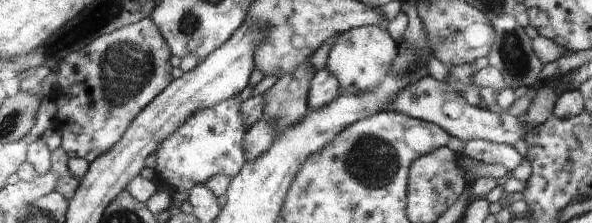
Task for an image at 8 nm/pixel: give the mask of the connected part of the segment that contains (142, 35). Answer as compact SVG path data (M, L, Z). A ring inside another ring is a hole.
M149 16L137 22L122 26L120 29L114 30L111 34L102 34L99 38L93 40L89 46L81 48L79 52L69 54L63 62L59 62L59 64L57 64L57 74L59 86L61 86L61 94L58 94L55 100L56 108L58 109L56 114L56 126L61 131L62 143L60 146L64 148L68 156L85 158L88 163L92 163L97 157L101 157L103 154L107 153L108 150L111 150L113 146L121 140L121 137L124 136L127 130L131 128L131 124L135 120L137 114L139 114L160 92L163 92L163 89L174 79L173 75L171 75L173 67L169 62L171 56L172 52L170 51L169 45L165 42L165 39L161 36L160 30L155 26L153 19Z

